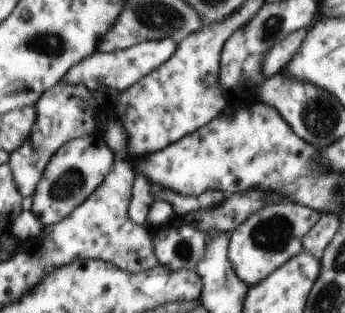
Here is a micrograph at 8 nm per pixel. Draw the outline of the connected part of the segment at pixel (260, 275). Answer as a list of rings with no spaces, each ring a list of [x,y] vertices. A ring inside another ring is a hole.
[[[282,201],[250,215],[230,233],[228,257],[238,279],[246,285],[256,285],[302,252],[302,237],[316,225],[320,216],[320,212],[292,201]]]

